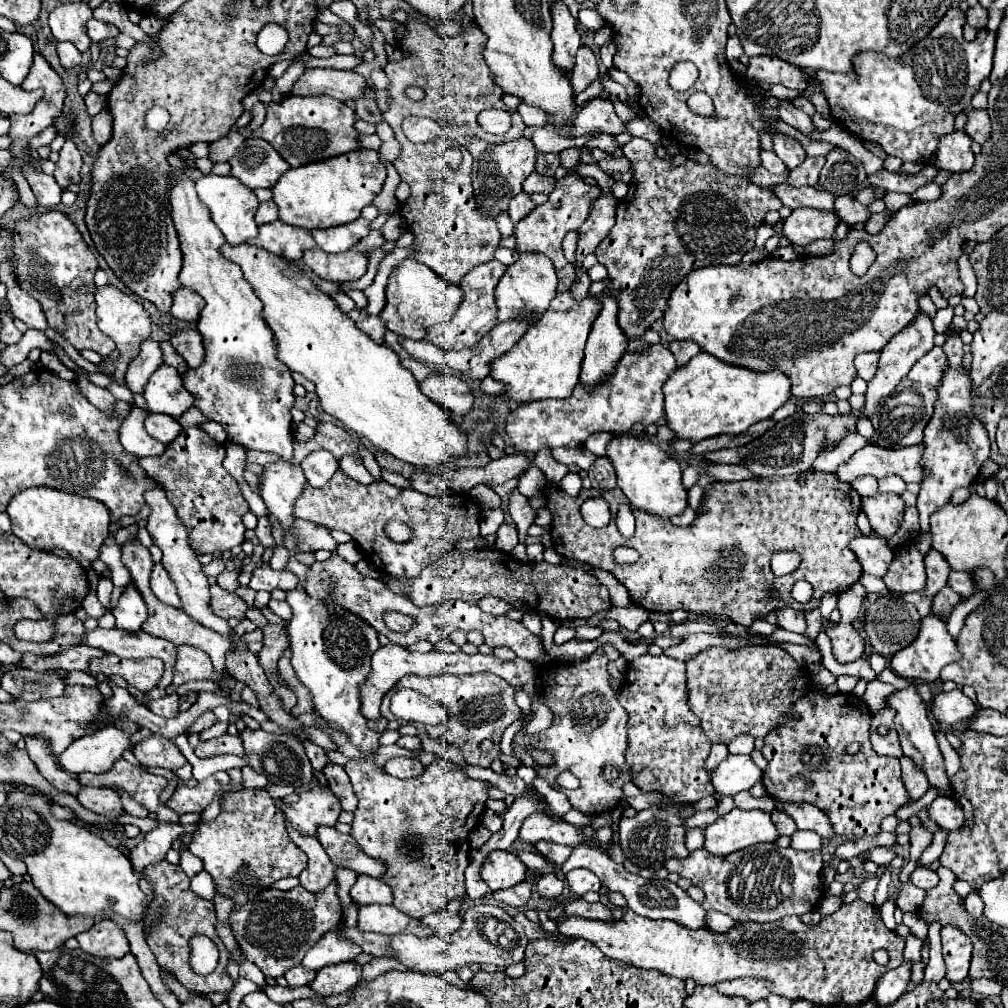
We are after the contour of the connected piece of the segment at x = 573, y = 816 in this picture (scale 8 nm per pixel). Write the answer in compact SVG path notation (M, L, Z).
M574 809L570 810L564 816L558 817L564 819L568 823L572 823L573 825L579 827L591 825L591 818L589 816L584 815L583 813L580 813L579 811L576 811Z

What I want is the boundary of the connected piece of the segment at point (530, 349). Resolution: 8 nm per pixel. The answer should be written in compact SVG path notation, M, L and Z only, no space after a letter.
M558 293L540 321L530 327L506 355L492 363L490 375L496 381L506 383L508 399L518 403L538 399L568 399L578 383L584 345L600 309L602 303L592 295L576 301L570 293Z

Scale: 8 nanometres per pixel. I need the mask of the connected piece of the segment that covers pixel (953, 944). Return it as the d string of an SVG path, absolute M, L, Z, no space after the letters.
M948 927L942 929L942 953L946 961L946 979L950 983L960 983L968 977L970 955L972 955L972 941L958 929Z

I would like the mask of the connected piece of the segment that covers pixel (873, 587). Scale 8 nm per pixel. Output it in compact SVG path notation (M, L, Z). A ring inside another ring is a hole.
M863 573L859 582L865 587L867 593L890 592L881 578Z

